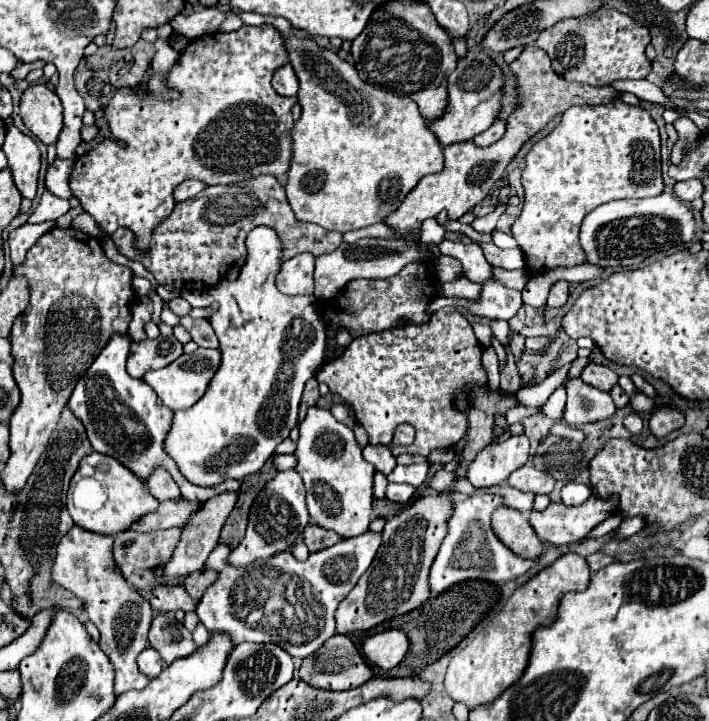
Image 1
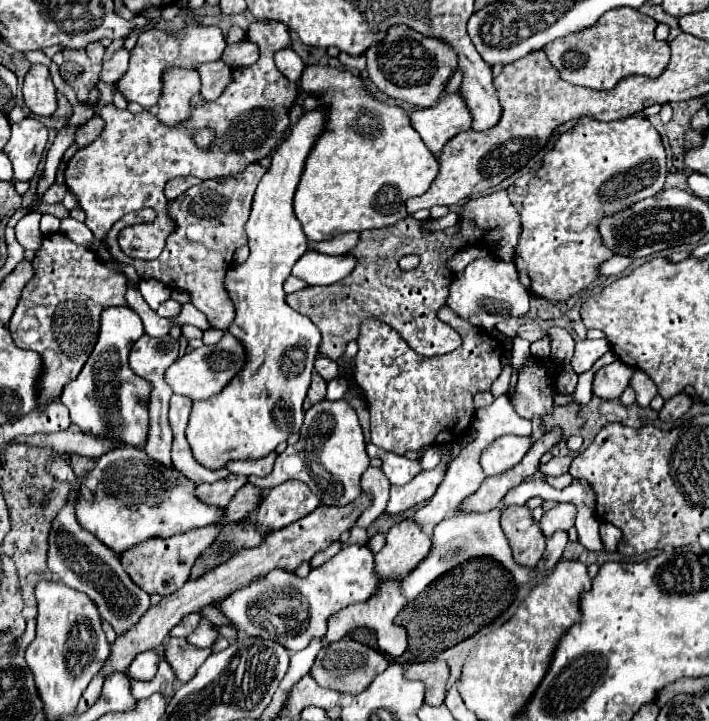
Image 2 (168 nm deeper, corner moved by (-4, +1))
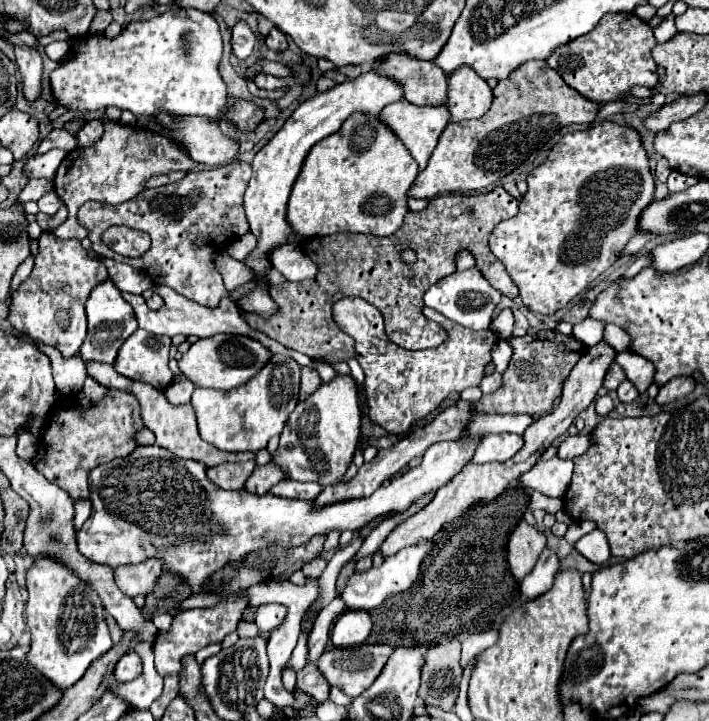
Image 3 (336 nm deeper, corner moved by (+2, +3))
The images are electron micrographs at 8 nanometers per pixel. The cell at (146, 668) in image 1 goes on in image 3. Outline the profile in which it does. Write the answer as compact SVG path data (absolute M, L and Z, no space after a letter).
M130 650L118 660L118 664L114 668L114 678L118 682L130 682L130 680L138 678L140 672L142 672L142 660L134 650Z

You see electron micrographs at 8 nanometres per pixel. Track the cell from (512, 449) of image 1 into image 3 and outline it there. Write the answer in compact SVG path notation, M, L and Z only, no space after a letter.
M492 434L480 442L472 462L476 464L486 464L494 460L504 462L512 458L522 446L524 446L524 438L520 434Z

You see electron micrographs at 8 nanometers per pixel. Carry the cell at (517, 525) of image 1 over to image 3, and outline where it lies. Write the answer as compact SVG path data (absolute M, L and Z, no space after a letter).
M524 520L516 526L508 540L508 564L516 580L522 580L528 572L532 572L544 546L546 536L538 528L526 524Z

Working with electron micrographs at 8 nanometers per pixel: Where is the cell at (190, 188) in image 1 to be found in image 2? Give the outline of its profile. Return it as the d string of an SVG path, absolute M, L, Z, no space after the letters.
M188 176L188 178L172 178L172 180L166 184L164 194L166 194L168 200L174 200L174 198L182 196L182 194L184 194L190 186L194 186L194 184L200 184L200 180L194 178L194 176Z

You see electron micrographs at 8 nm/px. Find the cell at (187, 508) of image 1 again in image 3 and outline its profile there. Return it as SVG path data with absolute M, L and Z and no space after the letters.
M248 460L244 464L236 464L236 462L218 464L216 468L208 468L208 478L214 484L218 484L220 488L240 490L240 488L244 488L244 484L246 484L246 480L254 468L256 468L254 460Z

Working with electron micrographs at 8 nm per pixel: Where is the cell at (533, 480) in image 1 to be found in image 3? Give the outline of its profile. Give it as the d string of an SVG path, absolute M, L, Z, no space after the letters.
M574 434L574 436L566 436L558 448L558 456L560 458L574 458L584 454L590 446L594 444L592 434Z

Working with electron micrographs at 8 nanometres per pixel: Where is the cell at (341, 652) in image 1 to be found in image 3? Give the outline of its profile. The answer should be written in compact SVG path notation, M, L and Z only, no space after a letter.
M388 644L334 648L322 654L322 658L318 660L318 668L328 678L330 686L338 686L348 696L356 698L372 686L390 654L392 648Z

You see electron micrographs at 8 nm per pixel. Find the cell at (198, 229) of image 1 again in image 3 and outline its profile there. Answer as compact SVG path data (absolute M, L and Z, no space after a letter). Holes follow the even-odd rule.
M234 160L214 170L192 170L186 172L184 180L160 188L146 188L140 192L140 196L124 204L110 206L100 202L84 202L78 210L78 222L88 230L92 248L98 254L118 262L128 262L136 270L144 268L154 284L166 284L202 306L216 308L220 298L230 292L222 284L222 276L214 266L212 254L222 250L228 240L240 238L248 230L242 202L250 176L252 166L242 160ZM110 226L130 226L150 234L150 250L140 258L128 258L112 252L102 242L102 232Z

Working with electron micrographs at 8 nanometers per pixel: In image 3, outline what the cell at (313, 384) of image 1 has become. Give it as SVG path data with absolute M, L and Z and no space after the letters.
M302 366L302 384L300 384L300 400L306 400L306 396L310 396L318 386L322 384L318 372L314 368Z

